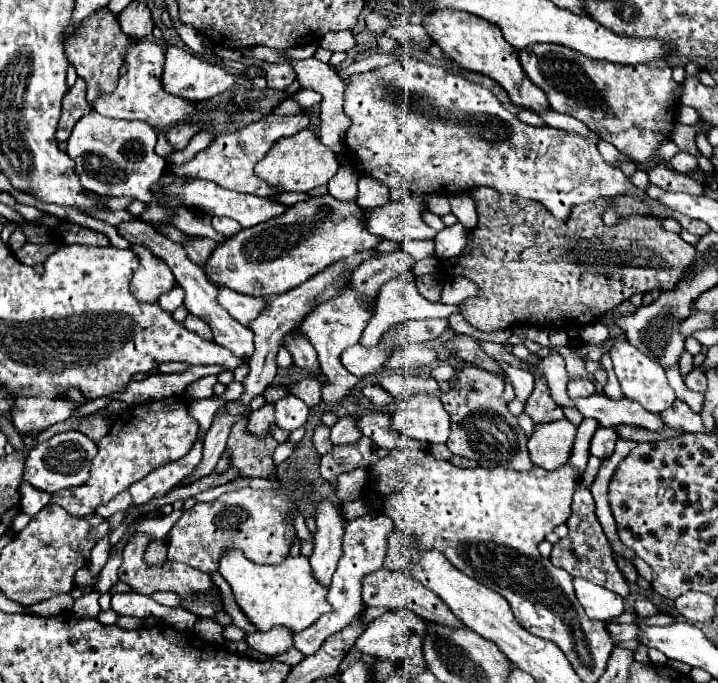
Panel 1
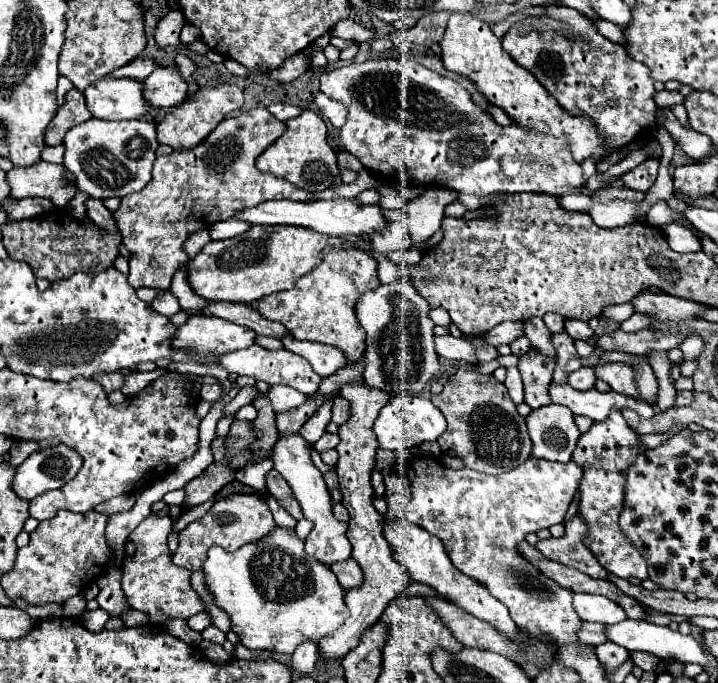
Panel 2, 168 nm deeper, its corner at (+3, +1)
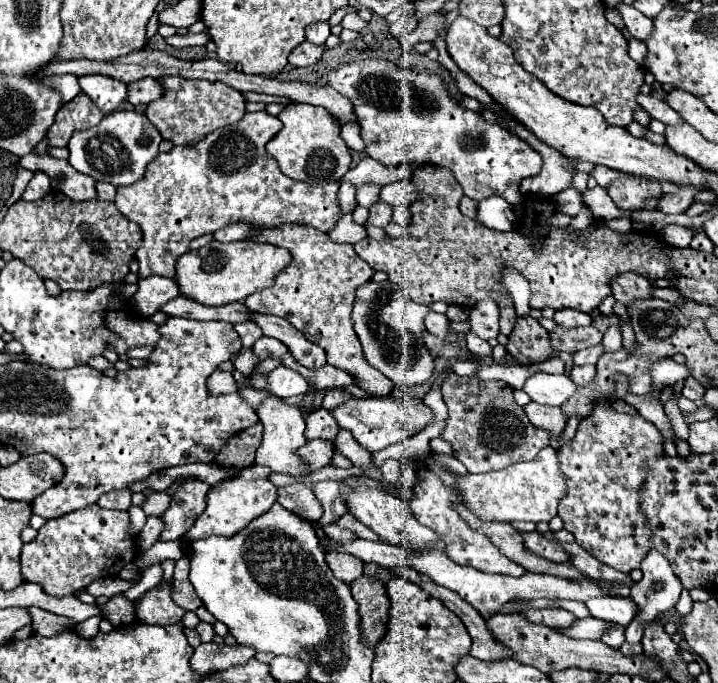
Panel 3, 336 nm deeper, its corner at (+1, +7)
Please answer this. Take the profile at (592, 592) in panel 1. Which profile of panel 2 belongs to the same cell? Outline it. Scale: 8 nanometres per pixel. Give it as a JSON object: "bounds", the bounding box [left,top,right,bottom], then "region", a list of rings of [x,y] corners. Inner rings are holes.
{"bounds":[574,593,626,625],"region":[[[574,593],[574,609],[582,621],[594,621],[602,625],[620,623],[626,619],[626,613],[608,597],[590,595],[590,593]]]}

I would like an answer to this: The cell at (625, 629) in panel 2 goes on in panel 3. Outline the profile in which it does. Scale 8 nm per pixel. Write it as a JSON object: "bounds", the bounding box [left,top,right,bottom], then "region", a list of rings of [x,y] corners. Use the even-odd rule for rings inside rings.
{"bounds":[564,617,614,639],"region":[[[586,617],[586,619],[578,619],[578,623],[564,629],[564,633],[570,635],[572,639],[600,639],[604,635],[604,631],[608,631],[610,627],[614,627],[614,623]]]}

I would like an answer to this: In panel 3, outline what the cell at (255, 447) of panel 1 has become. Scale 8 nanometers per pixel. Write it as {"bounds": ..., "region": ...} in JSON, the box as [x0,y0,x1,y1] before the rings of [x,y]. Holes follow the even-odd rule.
{"bounds":[278,483,322,521],"region":[[[292,483],[286,487],[278,487],[278,503],[284,509],[294,511],[296,515],[310,519],[310,521],[318,521],[322,517],[322,507],[316,501],[316,495],[304,483]]]}

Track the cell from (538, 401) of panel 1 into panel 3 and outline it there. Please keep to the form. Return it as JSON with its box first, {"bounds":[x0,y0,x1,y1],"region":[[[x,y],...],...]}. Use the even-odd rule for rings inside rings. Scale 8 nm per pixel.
{"bounds":[508,317,556,365],"region":[[[518,317],[516,327],[508,337],[508,353],[522,365],[532,365],[550,359],[556,351],[550,343],[550,333],[536,319]]]}

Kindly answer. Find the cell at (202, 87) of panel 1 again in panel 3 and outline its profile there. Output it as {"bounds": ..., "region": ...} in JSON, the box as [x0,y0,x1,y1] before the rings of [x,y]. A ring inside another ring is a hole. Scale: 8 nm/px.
{"bounds":[128,77,162,105],"region":[[[146,77],[128,85],[128,99],[132,105],[148,105],[162,95],[162,83],[154,77]]]}

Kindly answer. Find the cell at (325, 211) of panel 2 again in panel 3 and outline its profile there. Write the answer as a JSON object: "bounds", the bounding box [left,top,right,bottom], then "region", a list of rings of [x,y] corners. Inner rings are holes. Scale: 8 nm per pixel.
{"bounds":[338,183,358,215],"region":[[[350,183],[340,185],[340,191],[338,191],[338,205],[340,205],[342,215],[346,215],[346,213],[354,213],[354,209],[358,207],[354,185],[350,185]]]}

